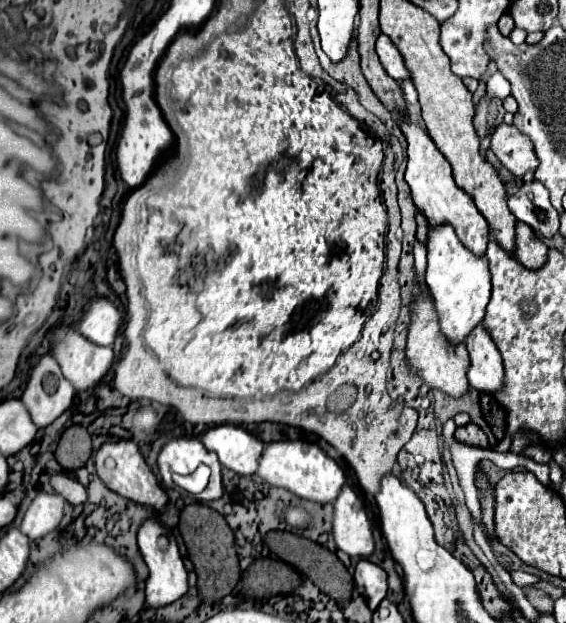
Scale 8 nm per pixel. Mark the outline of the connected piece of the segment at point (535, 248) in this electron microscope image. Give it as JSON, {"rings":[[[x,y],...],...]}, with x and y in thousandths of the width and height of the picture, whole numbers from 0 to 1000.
{"rings":[[[912,356],[912,392],[908,404],[901,404],[908,417],[922,421],[929,430],[954,430],[965,421],[965,404],[968,395],[943,379],[940,366],[926,356]]]}

